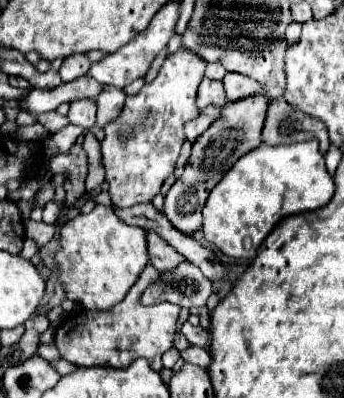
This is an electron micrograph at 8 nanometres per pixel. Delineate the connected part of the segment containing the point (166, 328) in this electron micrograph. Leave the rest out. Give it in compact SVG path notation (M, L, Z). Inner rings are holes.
M147 265L121 303L107 311L85 311L85 315L71 315L63 321L63 325L55 331L55 345L61 359L77 367L127 367L135 359L143 357L159 373L163 369L161 355L173 347L173 335L177 331L175 323L181 307L173 303L157 303L151 307L141 305L141 293L153 281L157 281L157 269Z

